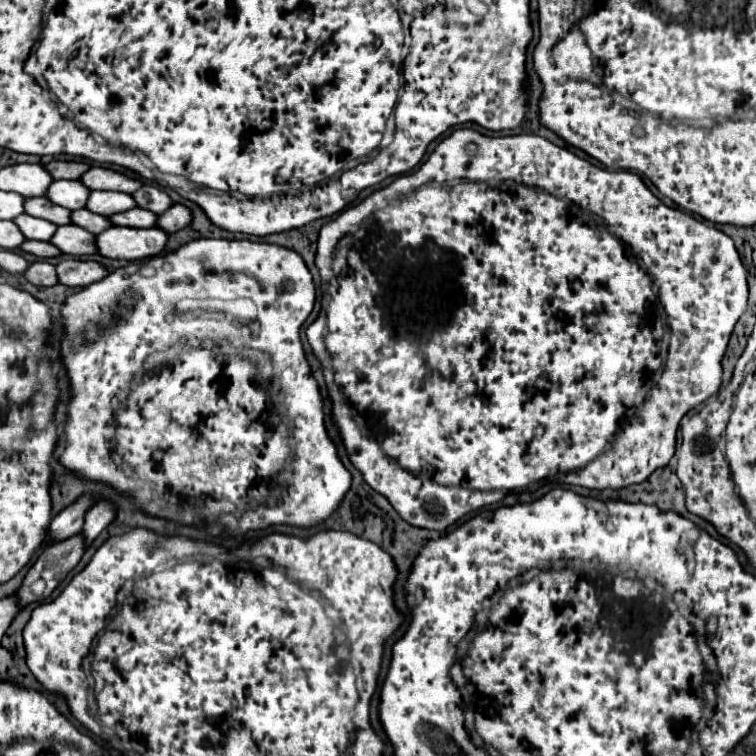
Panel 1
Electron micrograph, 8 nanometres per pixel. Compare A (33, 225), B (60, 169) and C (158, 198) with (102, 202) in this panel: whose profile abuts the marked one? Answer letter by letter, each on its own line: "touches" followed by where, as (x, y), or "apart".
A: apart
B: apart
C: touches (135, 200)

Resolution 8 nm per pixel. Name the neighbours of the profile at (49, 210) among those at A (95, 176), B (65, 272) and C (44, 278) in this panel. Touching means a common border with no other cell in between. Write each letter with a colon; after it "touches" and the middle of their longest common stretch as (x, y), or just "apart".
A: apart
B: apart
C: apart

